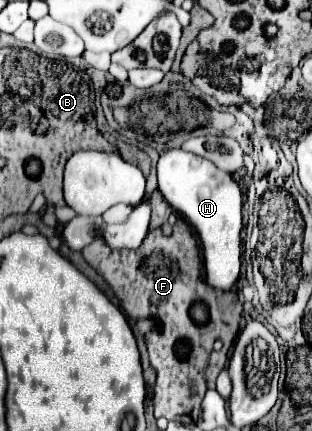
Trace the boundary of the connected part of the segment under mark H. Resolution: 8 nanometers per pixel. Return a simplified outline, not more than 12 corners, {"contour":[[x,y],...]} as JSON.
{"contour":[[182,149],[158,189],[198,231],[208,285],[240,275],[242,191]]}

